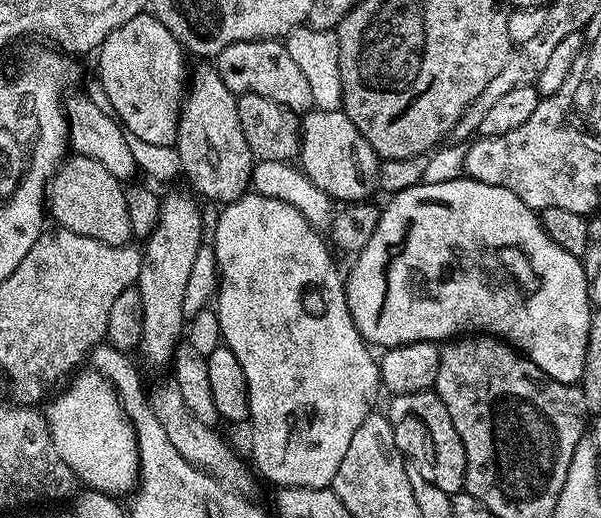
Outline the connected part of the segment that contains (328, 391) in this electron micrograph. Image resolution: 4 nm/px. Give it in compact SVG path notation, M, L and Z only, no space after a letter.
M248 191L240 199L225 202L221 206L222 214L214 225L214 241L212 248L214 258L218 264L218 287L216 290L216 305L218 301L218 317L213 308L202 309L195 317L188 321L188 344L196 347L200 355L207 357L223 344L225 348L240 359L240 367L244 367L244 379L248 383L248 399L250 400L250 445L254 448L254 461L258 464L257 472L267 477L274 487L312 487L324 489L333 486L336 470L348 451L348 443L352 443L352 435L356 435L356 427L364 423L364 419L375 408L374 396L380 393L380 378L378 375L378 361L373 357L371 346L360 335L356 323L350 314L344 273L338 270L334 257L330 254L331 246L327 238L317 228L310 225L308 219L296 207L280 199L265 197L264 194Z

